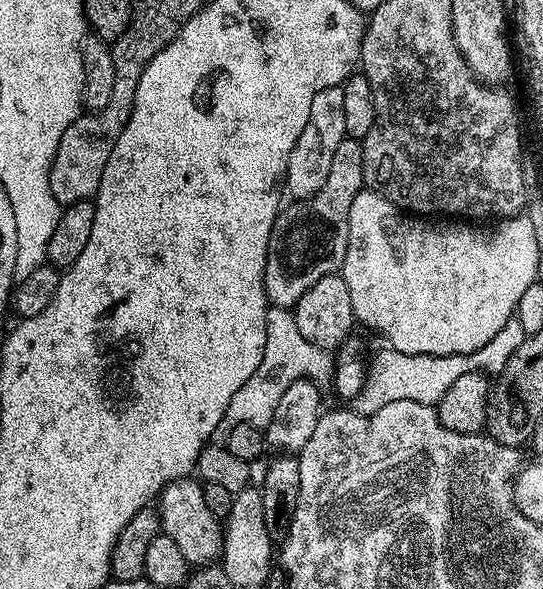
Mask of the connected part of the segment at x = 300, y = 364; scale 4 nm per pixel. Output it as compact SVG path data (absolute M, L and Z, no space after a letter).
M270 306L266 311L266 343L264 344L264 360L260 360L260 368L248 376L247 382L240 387L240 392L232 396L232 404L228 404L228 412L224 412L224 420L216 428L213 441L225 443L226 434L236 428L236 424L252 424L257 430L265 431L272 420L272 412L276 408L280 396L284 396L284 388L301 378L307 378L315 384L328 383L334 377L336 367L331 351L316 348L316 344L308 344L304 336L300 336L300 328L296 328L296 320L289 309L281 306Z

